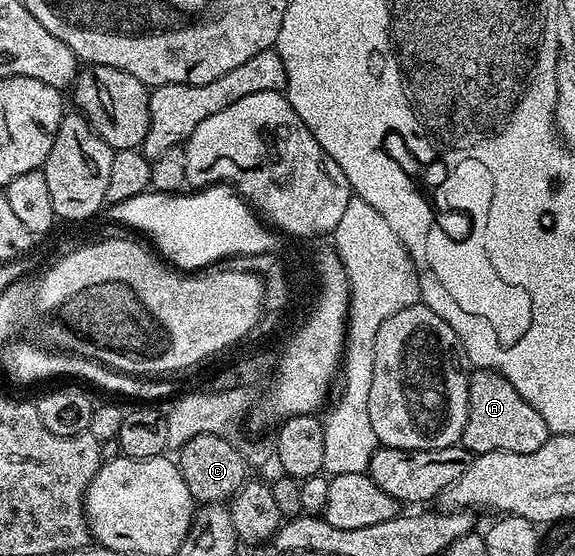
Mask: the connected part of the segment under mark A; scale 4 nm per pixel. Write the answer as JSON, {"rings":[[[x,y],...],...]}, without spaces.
{"rings":[[[473,370],[468,377],[468,416],[464,432],[460,435],[460,443],[473,456],[495,451],[510,453],[534,453],[534,449],[542,449],[550,438],[546,421],[542,421],[542,413],[530,405],[496,371]]]}

